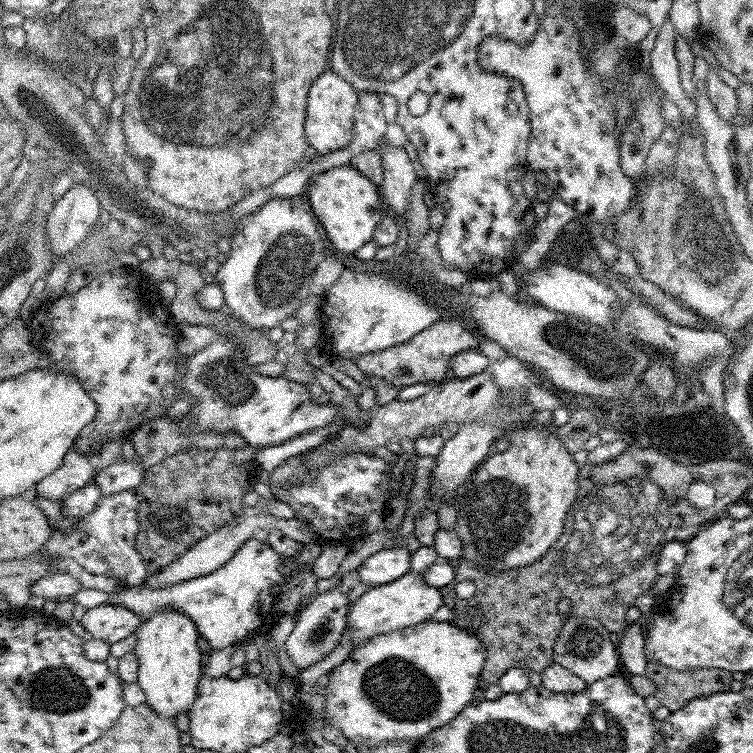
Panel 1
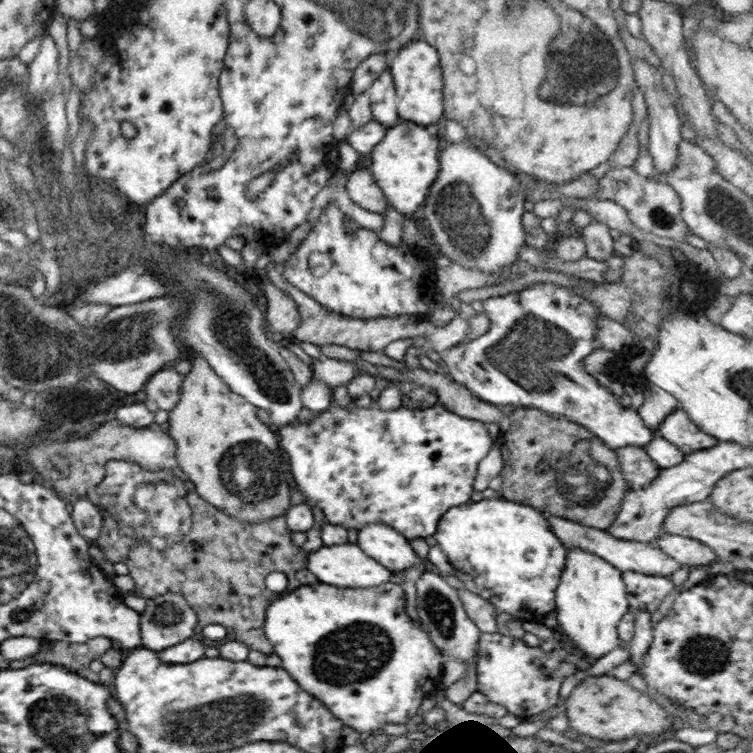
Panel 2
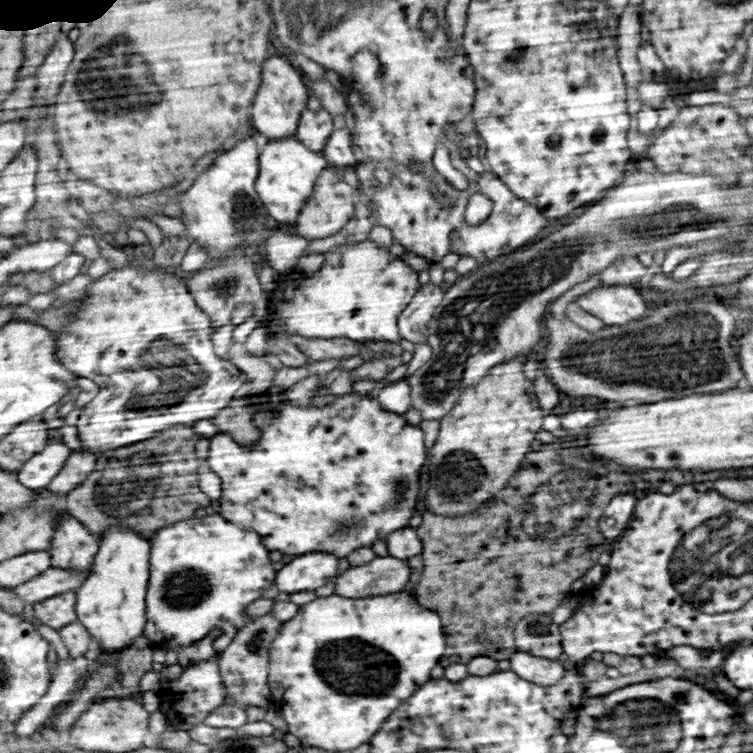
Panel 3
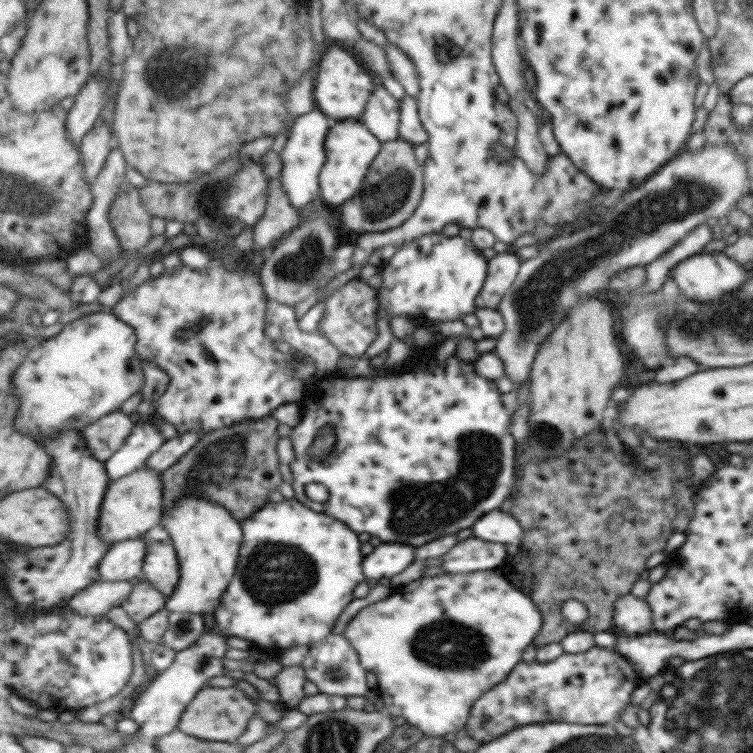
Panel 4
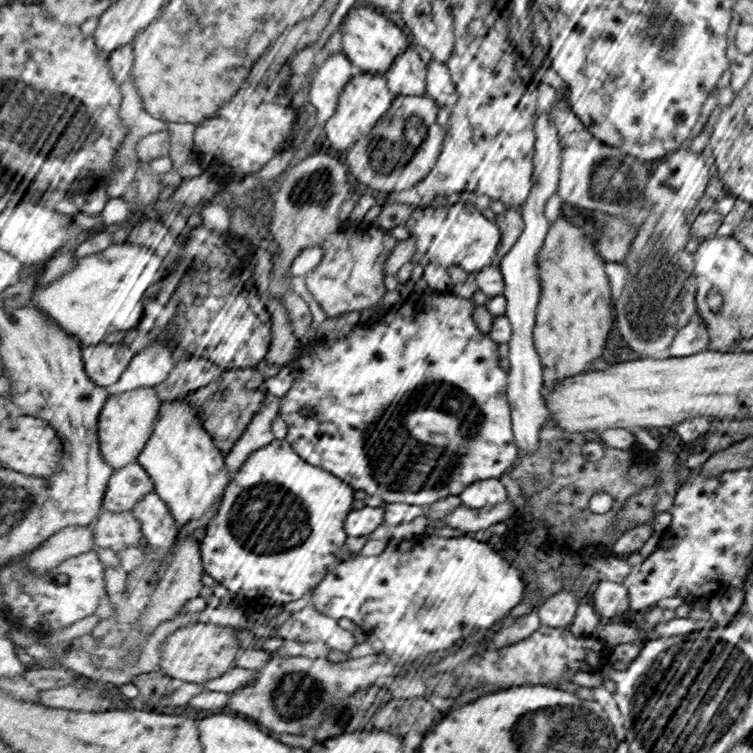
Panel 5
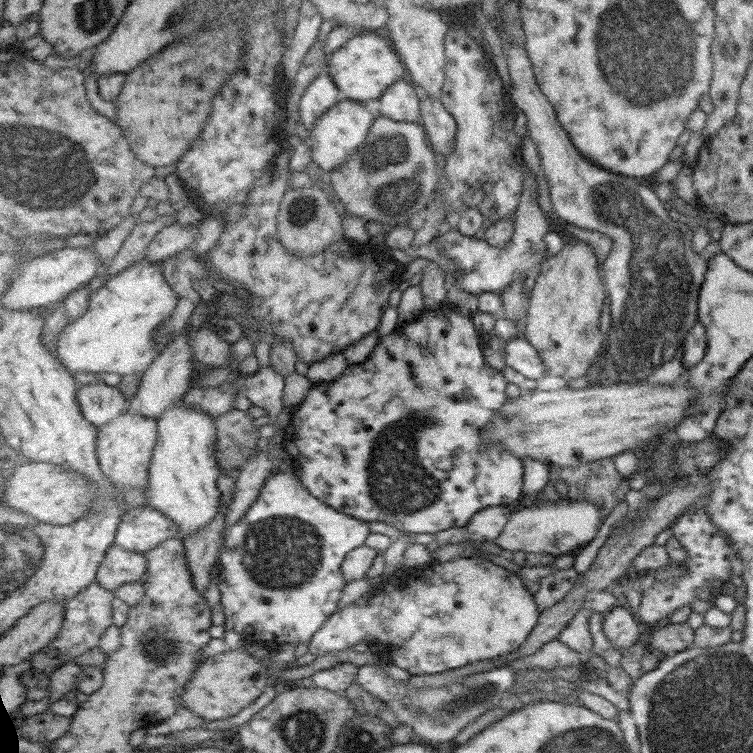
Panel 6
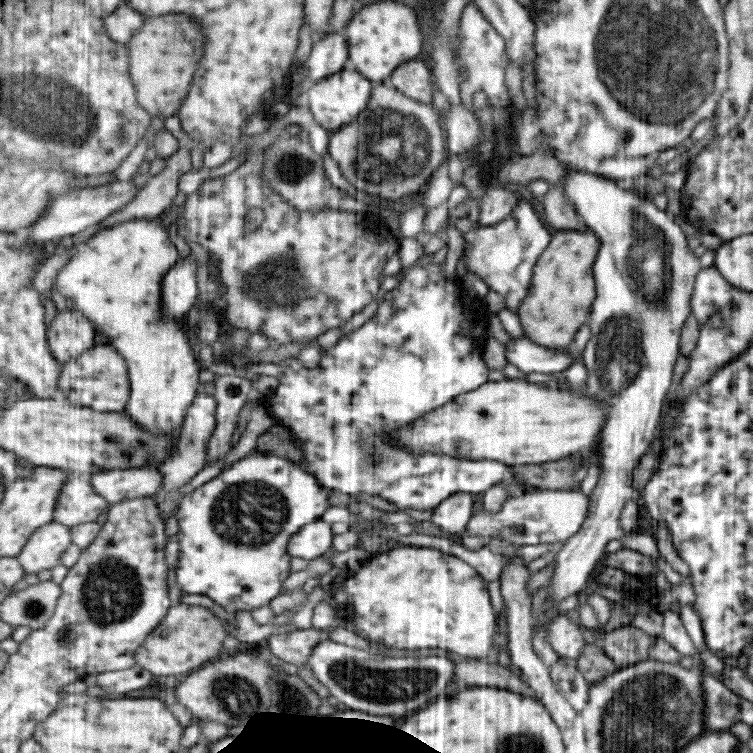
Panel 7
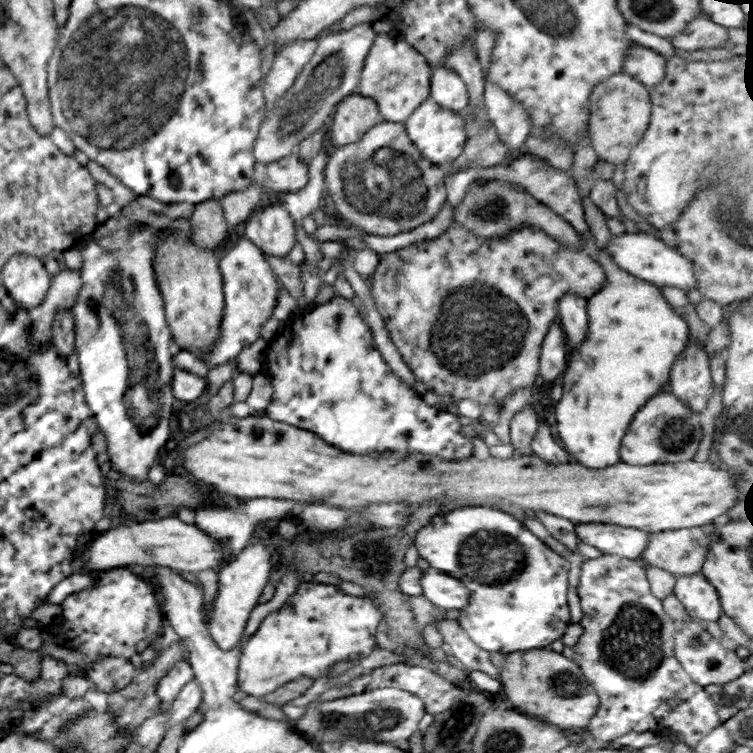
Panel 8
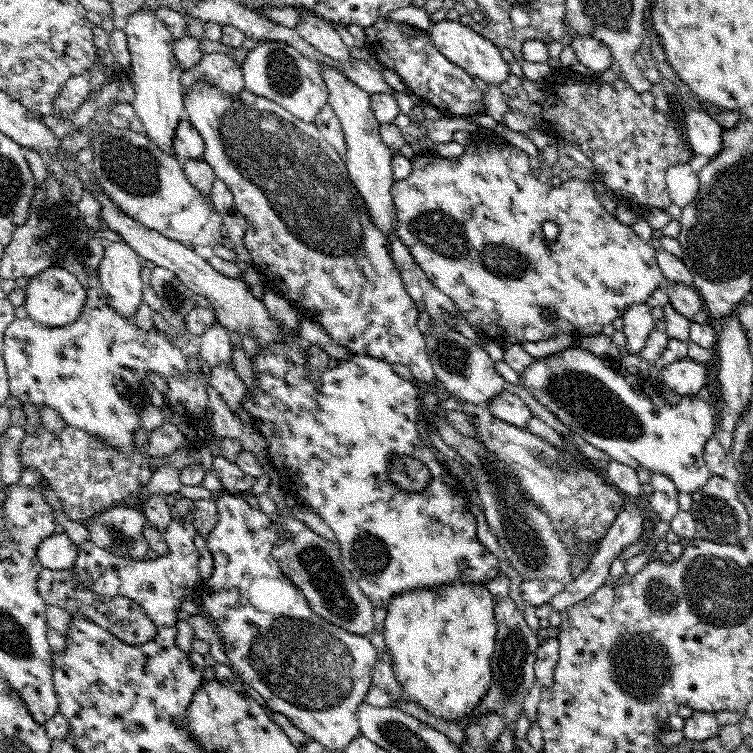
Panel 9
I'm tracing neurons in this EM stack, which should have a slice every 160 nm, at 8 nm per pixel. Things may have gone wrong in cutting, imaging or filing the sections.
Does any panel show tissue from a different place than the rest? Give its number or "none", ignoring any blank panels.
9

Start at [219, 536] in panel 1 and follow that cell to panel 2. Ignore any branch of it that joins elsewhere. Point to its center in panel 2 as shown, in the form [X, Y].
[644, 559]

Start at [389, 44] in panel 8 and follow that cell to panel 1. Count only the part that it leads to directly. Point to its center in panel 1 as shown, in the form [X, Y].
[332, 127]

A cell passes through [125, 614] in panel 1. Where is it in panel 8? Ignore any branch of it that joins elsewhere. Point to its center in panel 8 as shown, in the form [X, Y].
[681, 552]

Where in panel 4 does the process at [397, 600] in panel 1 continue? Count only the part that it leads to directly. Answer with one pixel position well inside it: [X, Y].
[476, 554]

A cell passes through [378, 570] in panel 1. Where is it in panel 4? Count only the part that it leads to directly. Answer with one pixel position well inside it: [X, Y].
[387, 561]

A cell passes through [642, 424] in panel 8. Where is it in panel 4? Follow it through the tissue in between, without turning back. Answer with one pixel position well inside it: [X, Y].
[135, 504]

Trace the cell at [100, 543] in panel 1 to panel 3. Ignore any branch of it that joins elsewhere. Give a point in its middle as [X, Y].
[78, 468]

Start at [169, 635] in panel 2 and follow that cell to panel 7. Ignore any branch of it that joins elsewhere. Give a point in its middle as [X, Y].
[566, 639]

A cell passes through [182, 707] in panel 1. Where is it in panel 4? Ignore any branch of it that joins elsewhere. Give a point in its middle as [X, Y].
[210, 540]

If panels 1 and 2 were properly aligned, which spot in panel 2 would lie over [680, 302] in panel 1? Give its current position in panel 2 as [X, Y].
[72, 271]

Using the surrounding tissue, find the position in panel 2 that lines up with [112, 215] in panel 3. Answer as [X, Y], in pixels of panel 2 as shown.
[585, 196]

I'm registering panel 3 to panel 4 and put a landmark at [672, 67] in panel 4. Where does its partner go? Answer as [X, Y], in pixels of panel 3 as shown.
[611, 100]

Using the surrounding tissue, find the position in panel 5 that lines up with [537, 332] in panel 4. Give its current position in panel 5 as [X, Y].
[540, 300]

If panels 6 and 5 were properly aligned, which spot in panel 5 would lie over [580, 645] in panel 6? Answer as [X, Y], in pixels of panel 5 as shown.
[567, 624]

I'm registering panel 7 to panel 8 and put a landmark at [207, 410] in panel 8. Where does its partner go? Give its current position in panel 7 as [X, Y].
[548, 381]

